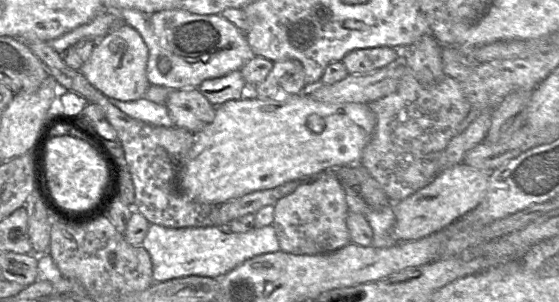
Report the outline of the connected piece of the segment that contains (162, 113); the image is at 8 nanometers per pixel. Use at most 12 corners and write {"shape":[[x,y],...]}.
{"shape":[[142,97],[109,101],[130,117],[166,128],[176,127],[165,105]]}

